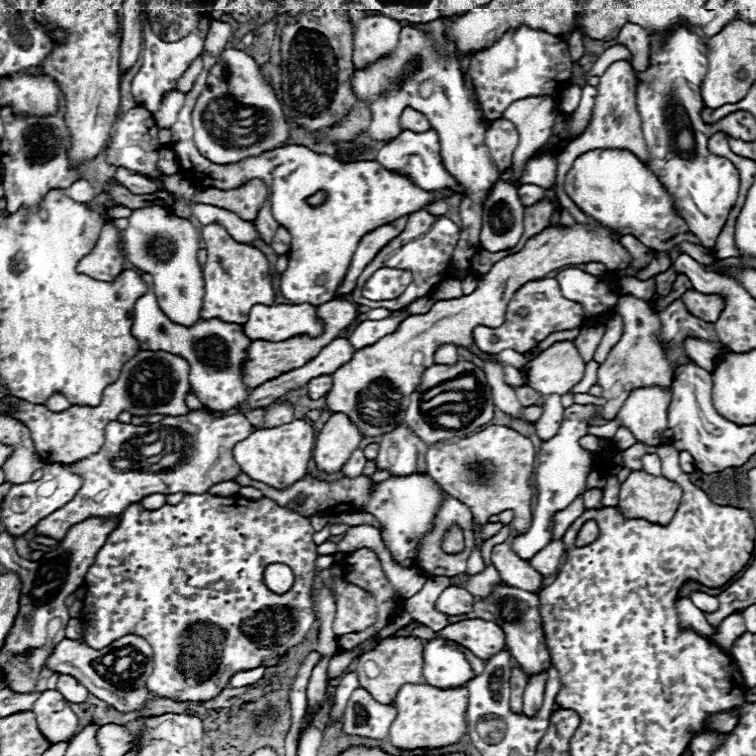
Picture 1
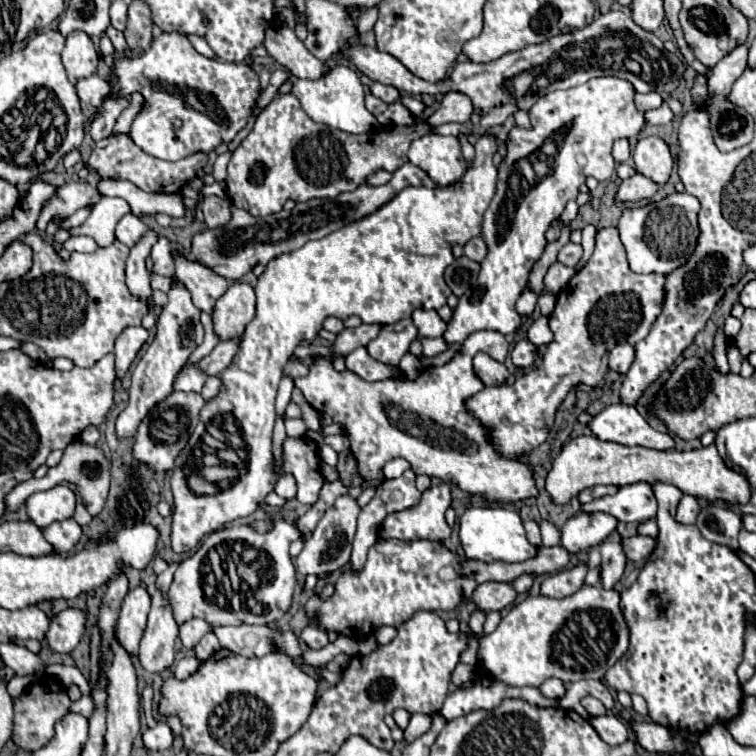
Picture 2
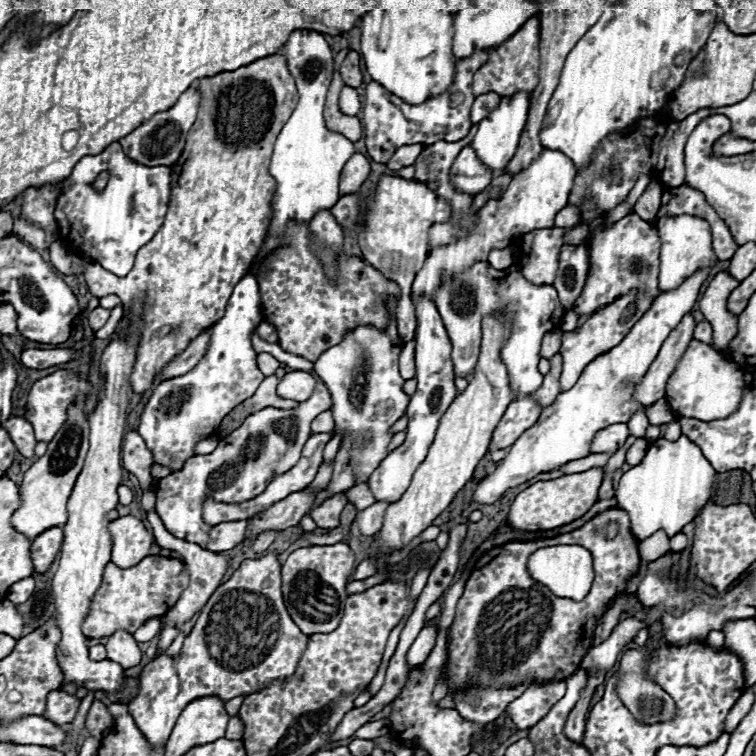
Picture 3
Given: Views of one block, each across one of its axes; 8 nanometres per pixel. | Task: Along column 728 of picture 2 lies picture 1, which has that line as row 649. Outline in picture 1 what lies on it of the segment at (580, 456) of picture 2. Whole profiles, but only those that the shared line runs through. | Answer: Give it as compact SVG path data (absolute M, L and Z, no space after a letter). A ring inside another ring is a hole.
M480 618L450 624L439 632L433 632L430 628L421 625L413 629L411 636L426 641L437 636L454 640L482 660L488 660L506 648L504 630L498 624L488 622L488 620L480 620Z

